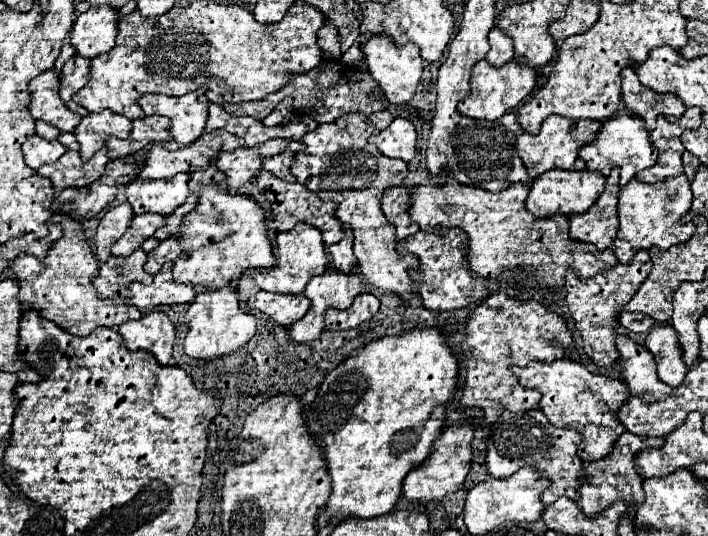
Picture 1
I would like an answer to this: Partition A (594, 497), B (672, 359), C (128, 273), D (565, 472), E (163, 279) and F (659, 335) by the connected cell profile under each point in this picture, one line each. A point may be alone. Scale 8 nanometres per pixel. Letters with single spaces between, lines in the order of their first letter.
A
B F
C
D
E

